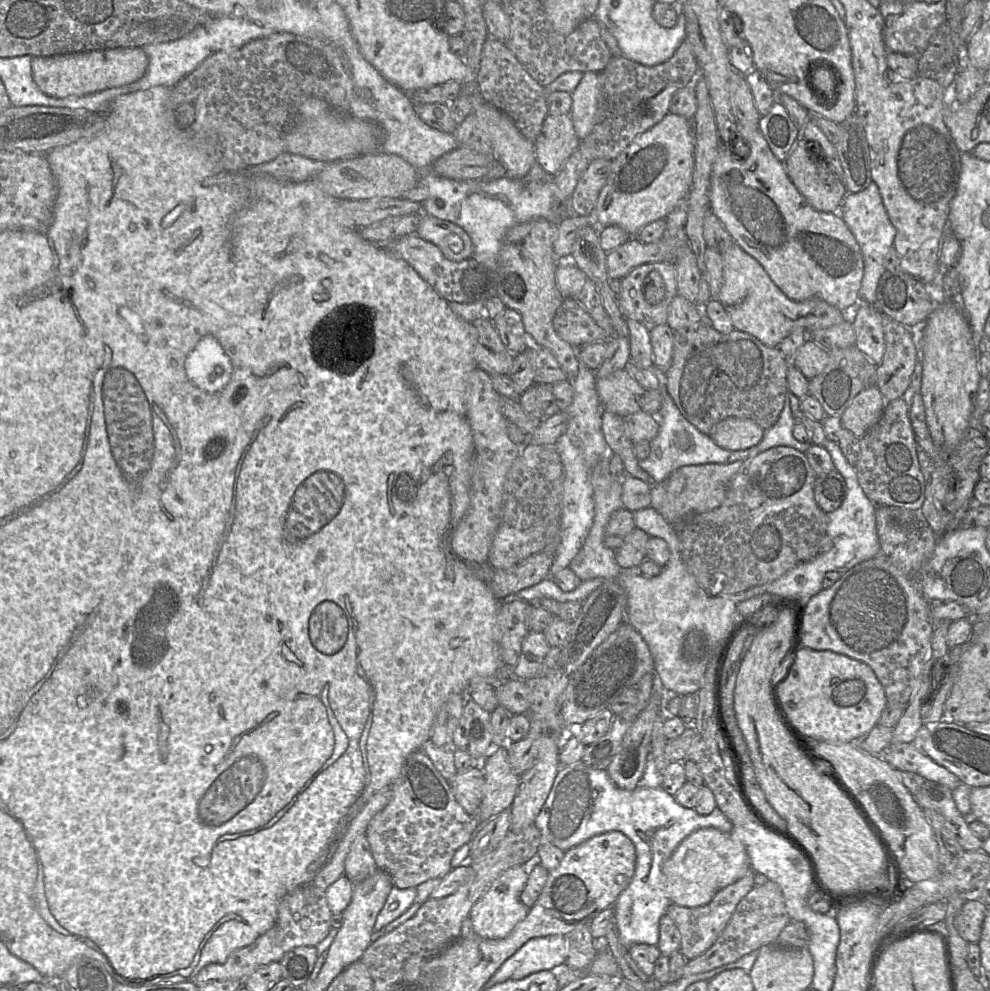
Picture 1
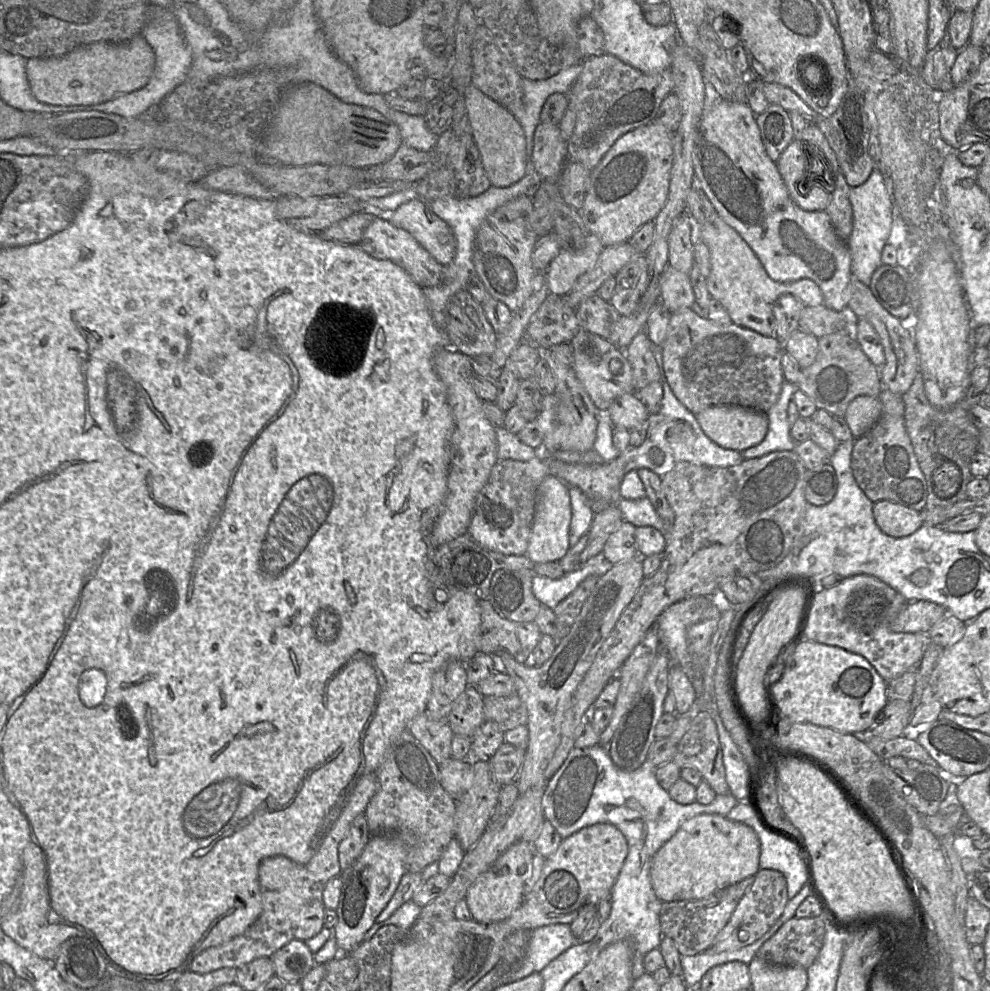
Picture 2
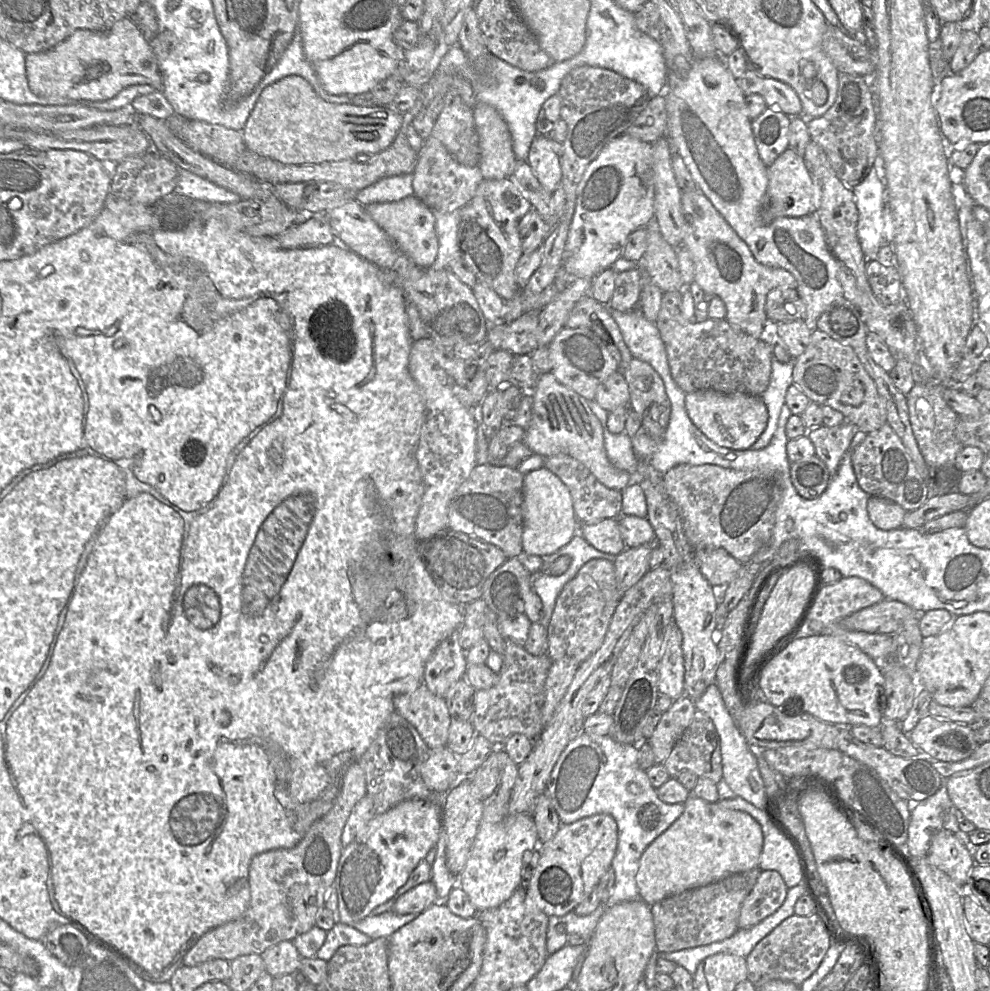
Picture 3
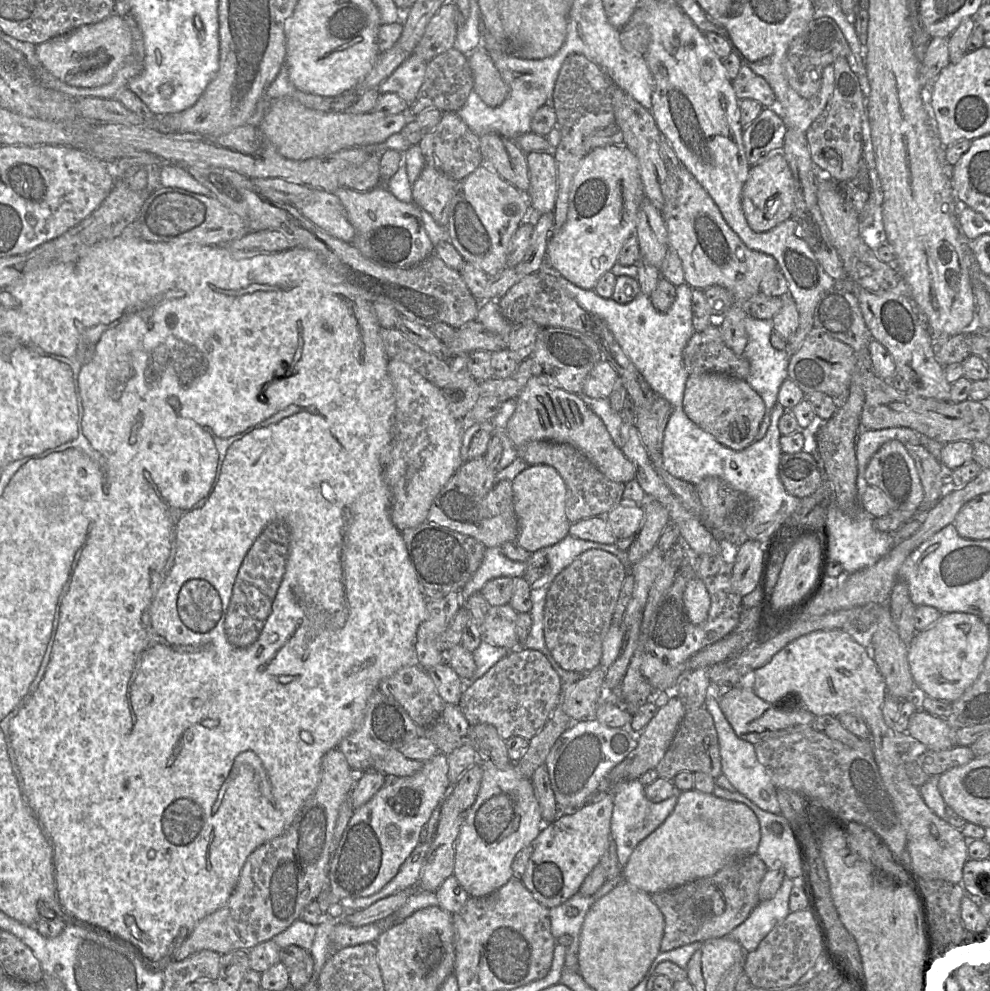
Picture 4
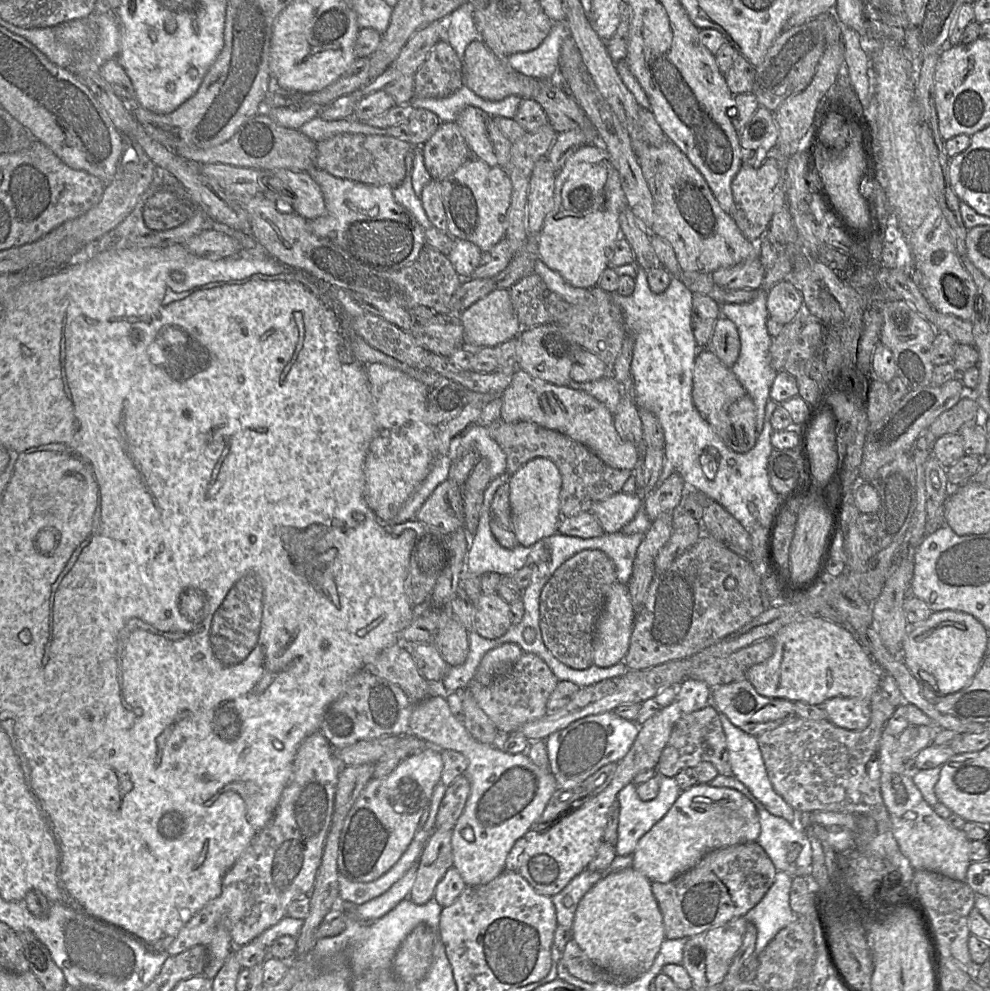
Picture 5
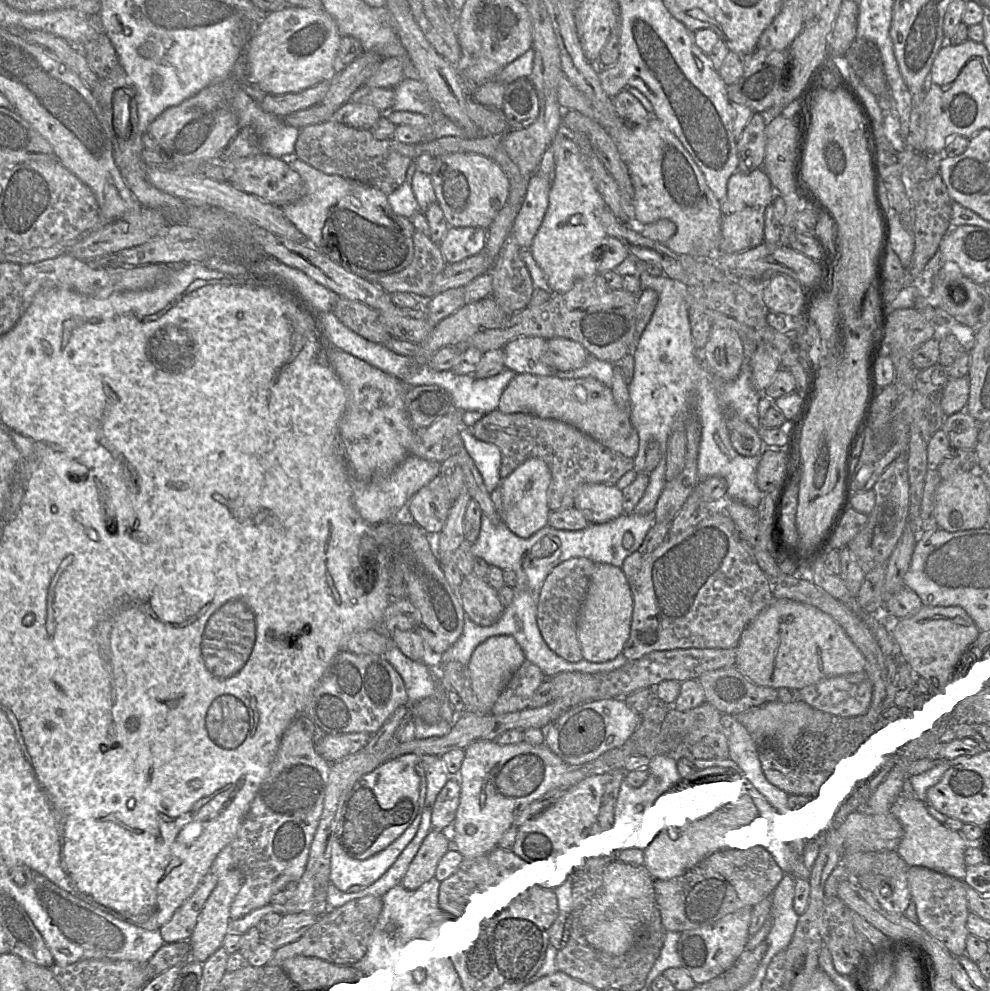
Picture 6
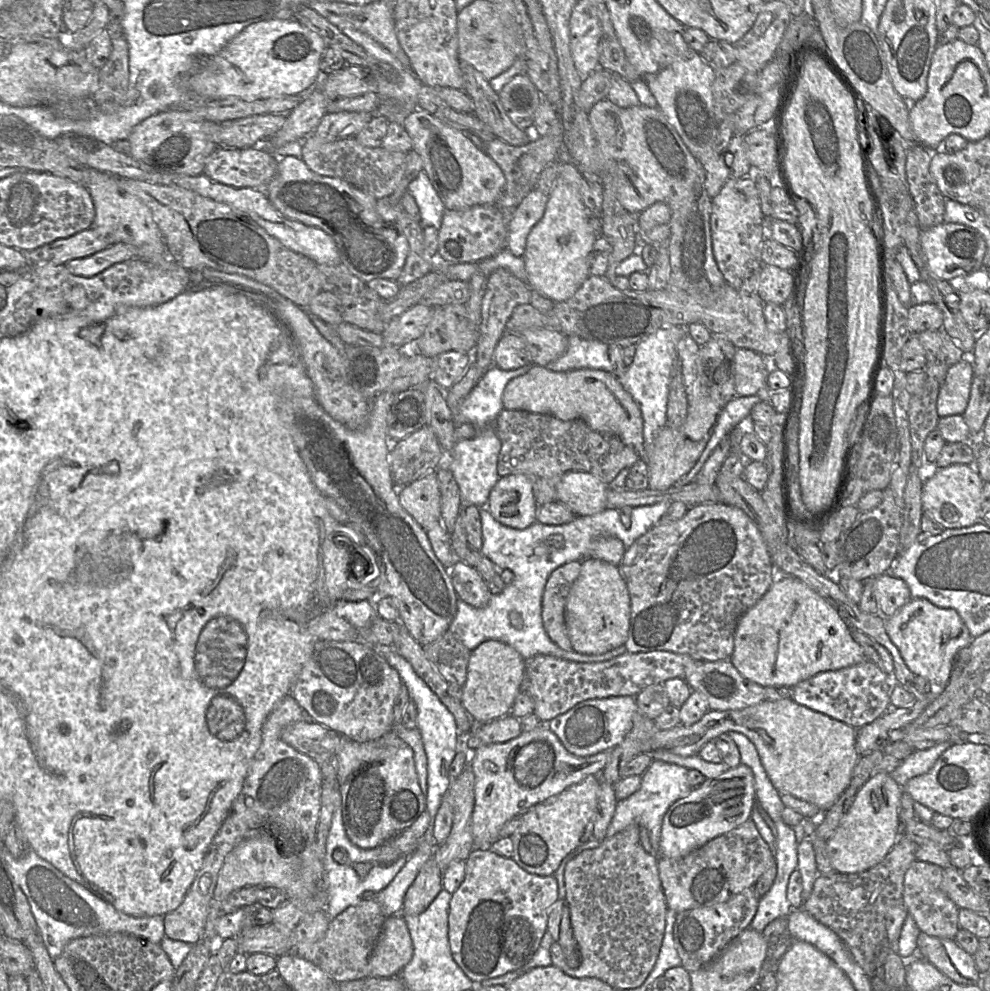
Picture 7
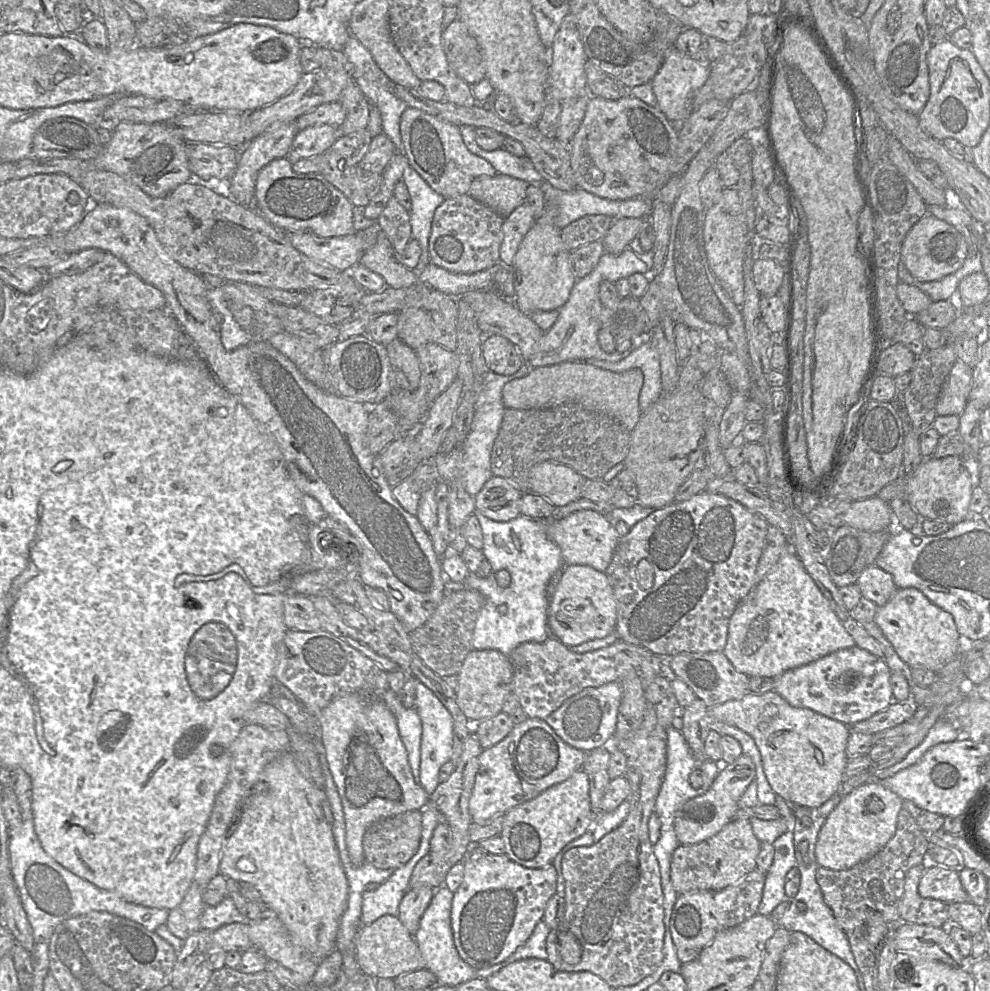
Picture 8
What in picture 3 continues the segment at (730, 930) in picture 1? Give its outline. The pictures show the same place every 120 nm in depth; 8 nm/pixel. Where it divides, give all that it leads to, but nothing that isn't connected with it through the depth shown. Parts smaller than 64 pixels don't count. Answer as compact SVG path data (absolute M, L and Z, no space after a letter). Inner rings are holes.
M761 871L741 906L738 928L749 929L777 911L784 903L788 889L779 872Z

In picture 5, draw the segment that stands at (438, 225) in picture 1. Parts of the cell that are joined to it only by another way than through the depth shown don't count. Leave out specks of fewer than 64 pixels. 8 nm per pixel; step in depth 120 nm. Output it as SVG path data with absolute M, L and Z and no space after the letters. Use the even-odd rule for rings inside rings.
M318 168L307 173L319 185L326 207L323 215L310 220L315 235L331 240L358 263L374 270L399 270L418 258L426 244L425 229L410 211L395 201L390 186L337 178Z

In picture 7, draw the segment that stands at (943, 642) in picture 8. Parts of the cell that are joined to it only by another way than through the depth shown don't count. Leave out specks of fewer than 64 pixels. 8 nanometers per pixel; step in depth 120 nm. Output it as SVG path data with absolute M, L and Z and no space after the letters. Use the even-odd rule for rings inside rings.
M911 598L885 620L885 629L912 672L930 681L934 697L946 687L957 653L974 639L954 609L935 606L925 598Z

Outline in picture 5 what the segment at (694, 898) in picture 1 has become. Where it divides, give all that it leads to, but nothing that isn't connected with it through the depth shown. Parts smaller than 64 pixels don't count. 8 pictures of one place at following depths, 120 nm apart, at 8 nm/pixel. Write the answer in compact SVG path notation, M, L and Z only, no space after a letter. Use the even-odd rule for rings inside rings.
M697 783L682 791L667 814L641 837L633 853L632 868L651 882L668 883L696 866L711 851L757 842L760 832L756 807L743 793Z

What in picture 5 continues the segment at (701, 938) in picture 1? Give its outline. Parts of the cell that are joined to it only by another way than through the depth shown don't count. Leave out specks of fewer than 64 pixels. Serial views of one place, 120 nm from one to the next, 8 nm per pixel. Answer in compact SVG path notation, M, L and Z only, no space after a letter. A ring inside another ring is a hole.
M755 841L711 851L696 866L670 882L652 882L652 892L663 917L665 938L689 938L744 916L764 897L776 872L765 850Z

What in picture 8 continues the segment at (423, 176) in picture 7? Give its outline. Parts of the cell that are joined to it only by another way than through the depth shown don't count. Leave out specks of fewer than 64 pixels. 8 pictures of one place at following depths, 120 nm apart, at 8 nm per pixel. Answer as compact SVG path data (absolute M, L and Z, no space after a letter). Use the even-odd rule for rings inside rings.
M410 165L403 173L405 182L412 199L410 224L412 239L417 240L421 247L421 256L415 270L419 274L430 262L429 237L432 220L436 209L443 203L445 197L437 193Z

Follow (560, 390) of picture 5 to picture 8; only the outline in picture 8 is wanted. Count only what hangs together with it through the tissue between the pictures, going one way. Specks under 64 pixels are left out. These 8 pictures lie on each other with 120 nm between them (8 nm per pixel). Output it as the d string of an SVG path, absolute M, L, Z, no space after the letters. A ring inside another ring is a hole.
M561 362L533 368L526 376L506 383L502 396L505 408L519 410L546 409L574 402L612 417L631 432L642 413L639 407L642 385L643 373L638 368L618 373L585 362Z

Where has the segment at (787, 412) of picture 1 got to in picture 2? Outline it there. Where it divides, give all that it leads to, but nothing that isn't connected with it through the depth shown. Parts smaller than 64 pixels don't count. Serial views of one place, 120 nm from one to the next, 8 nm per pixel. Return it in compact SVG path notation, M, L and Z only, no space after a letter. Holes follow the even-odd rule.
M784 380L777 402L766 413L767 434L761 443L741 452L744 460L759 458L775 451L794 451L796 442L790 434L787 409L796 389L796 385Z

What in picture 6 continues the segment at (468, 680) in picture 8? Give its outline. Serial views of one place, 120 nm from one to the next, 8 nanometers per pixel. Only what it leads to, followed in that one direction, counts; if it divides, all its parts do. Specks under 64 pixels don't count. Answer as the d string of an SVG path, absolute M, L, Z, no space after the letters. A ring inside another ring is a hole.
M509 635L490 637L474 650L467 667L472 690L480 707L480 713L490 713L491 708L509 683L513 674L525 660L526 658L522 648Z

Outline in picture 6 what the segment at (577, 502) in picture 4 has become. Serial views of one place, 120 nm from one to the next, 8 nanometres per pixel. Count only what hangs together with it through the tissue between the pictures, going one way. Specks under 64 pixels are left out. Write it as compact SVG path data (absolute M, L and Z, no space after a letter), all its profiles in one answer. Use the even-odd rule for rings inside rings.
M499 409L485 414L471 429L478 440L496 445L501 452L500 477L507 478L516 468L532 458L543 460L550 469L551 481L547 489L547 505L550 511L561 511L574 507L578 488L585 483L615 485L628 471L633 470L634 458L624 456L602 445L579 429L555 419L540 418L528 413L502 413Z

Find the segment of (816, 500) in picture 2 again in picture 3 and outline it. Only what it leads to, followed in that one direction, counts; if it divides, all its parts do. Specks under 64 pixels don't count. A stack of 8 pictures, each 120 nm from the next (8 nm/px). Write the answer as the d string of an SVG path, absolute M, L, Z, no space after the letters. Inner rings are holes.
M816 455L790 463L790 479L798 494L807 500L818 498L832 478L825 463Z

